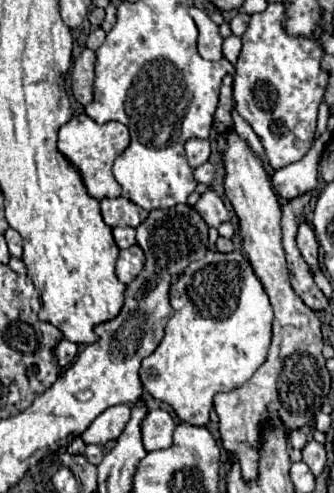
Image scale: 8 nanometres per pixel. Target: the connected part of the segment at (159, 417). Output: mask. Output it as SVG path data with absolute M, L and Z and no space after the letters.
M151 410L147 418L143 420L141 432L143 432L143 444L147 452L153 450L163 450L171 446L173 430L175 430L175 420L167 410Z

